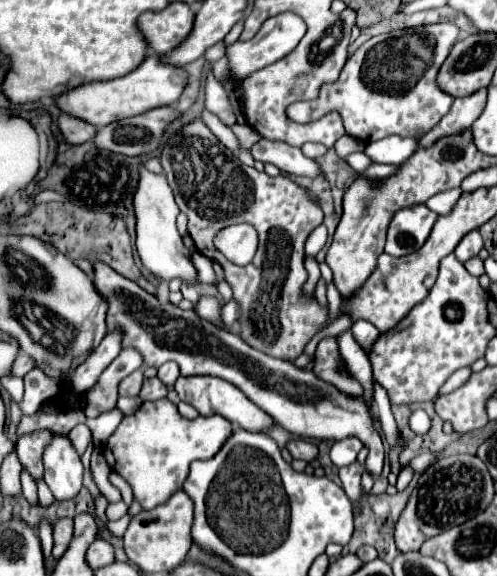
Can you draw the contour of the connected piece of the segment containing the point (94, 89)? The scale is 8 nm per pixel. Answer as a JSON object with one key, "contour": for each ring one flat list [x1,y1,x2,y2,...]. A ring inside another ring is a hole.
{"contour":[[149,55,143,65,139,65,135,71,111,79,111,81,95,81,95,83,83,83,83,87,77,87,75,91,65,91,63,95,55,97,55,105,77,119,85,119,85,123,91,123,95,127,109,125,113,121,139,115,153,107,163,107,179,99,183,87,187,83,187,73,181,67,171,67,159,59,159,55]]}

